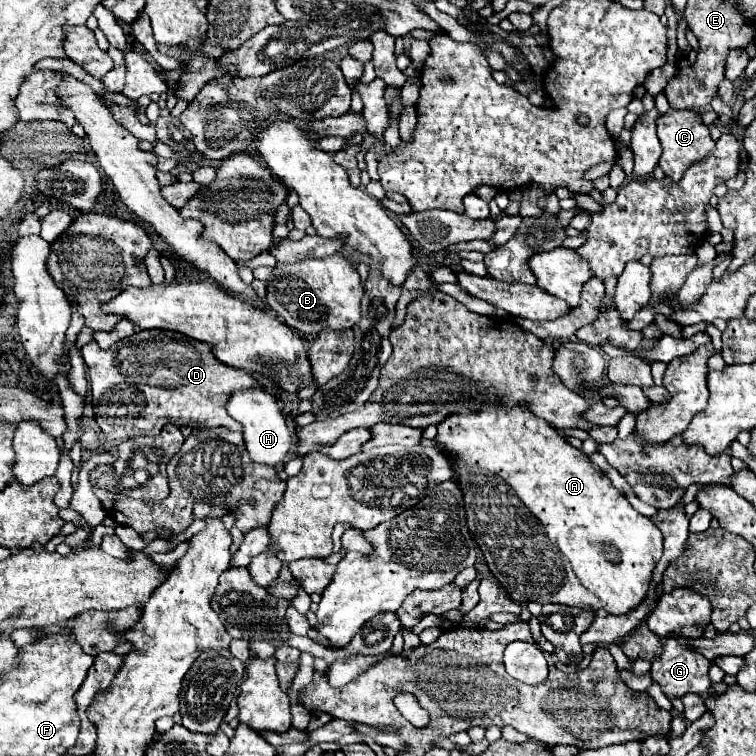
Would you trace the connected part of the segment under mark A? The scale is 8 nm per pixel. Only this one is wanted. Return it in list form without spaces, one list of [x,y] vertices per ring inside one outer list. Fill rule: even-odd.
[[[481,402],[479,410],[457,412],[453,416],[447,416],[437,426],[437,436],[433,438],[433,444],[443,448],[447,452],[449,460],[453,462],[453,472],[455,472],[453,478],[459,482],[459,488],[463,492],[463,506],[467,510],[473,510],[473,516],[475,516],[475,522],[467,522],[467,526],[469,526],[471,534],[475,536],[475,542],[479,544],[489,570],[493,572],[497,582],[509,592],[509,596],[515,602],[535,600],[541,604],[559,602],[559,604],[577,606],[577,608],[591,608],[591,610],[607,608],[607,612],[611,612],[611,614],[625,614],[625,612],[631,612],[633,608],[637,608],[641,604],[641,600],[647,594],[649,582],[651,582],[651,572],[663,554],[663,536],[661,536],[659,528],[651,522],[651,518],[639,514],[627,502],[627,498],[611,486],[607,476],[597,466],[593,466],[593,462],[589,460],[587,454],[573,448],[549,422],[533,416],[529,412],[529,404],[517,404],[517,406],[507,408],[503,404]]]

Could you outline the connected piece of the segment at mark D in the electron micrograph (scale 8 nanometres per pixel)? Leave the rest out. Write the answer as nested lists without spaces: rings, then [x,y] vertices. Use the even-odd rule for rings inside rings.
[[[139,330],[135,338],[121,340],[113,348],[99,348],[97,342],[89,342],[81,348],[85,358],[91,392],[93,392],[93,412],[99,428],[109,440],[129,440],[133,436],[157,436],[165,424],[193,424],[197,428],[215,428],[225,426],[229,430],[241,430],[225,410],[229,396],[237,388],[263,388],[263,384],[253,378],[249,372],[241,368],[227,366],[219,362],[211,346],[205,342],[197,342],[193,338],[181,336],[177,332],[163,332],[163,330]]]

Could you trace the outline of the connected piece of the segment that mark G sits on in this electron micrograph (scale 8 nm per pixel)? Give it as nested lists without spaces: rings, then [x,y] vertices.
[[[667,636],[661,642],[661,656],[653,660],[651,678],[657,682],[669,700],[681,698],[687,692],[705,694],[711,686],[707,676],[709,660],[699,652],[689,650],[677,636]]]

